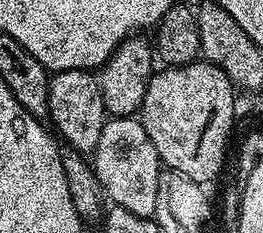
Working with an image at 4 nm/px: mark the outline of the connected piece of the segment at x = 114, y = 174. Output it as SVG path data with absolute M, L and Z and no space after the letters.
M135 116L108 118L93 153L93 167L100 188L114 207L129 210L129 214L154 217L161 165L153 142L149 142L149 134L145 134L142 119Z

